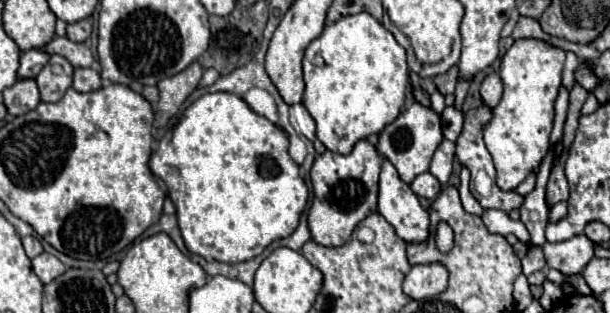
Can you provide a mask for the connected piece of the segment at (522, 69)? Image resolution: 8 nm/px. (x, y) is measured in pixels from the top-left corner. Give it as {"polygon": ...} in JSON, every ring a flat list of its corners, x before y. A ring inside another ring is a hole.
{"polygon":[[517,39,501,59,499,75,503,81,503,99,493,109,493,119,485,127,485,145,493,157,495,169,497,169,497,185,503,191,517,189,517,185,527,177,527,173,539,169,541,159,549,151,549,133,551,133,553,115,555,115,553,103,555,103,557,91,561,87,563,61,565,61,565,51,561,47,545,43,541,39]]}

